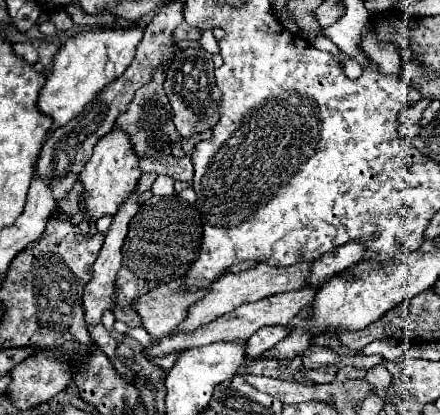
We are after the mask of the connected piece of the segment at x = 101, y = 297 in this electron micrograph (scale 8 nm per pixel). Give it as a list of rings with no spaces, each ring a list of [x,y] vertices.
[[[145,173],[139,181],[139,191],[131,197],[131,203],[127,203],[127,207],[123,207],[123,211],[119,211],[119,215],[113,217],[113,223],[111,223],[111,229],[105,237],[105,243],[101,247],[101,253],[93,265],[93,277],[91,281],[85,285],[85,291],[83,291],[83,311],[85,311],[85,327],[91,327],[95,323],[101,321],[101,315],[103,311],[111,309],[115,305],[115,289],[113,289],[113,281],[115,281],[115,275],[117,271],[121,269],[121,241],[125,239],[125,233],[127,233],[127,227],[129,227],[129,219],[135,215],[137,211],[137,197],[143,193],[143,191],[149,191],[153,181],[157,179],[155,173]]]

